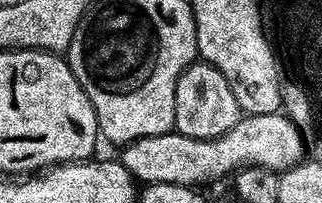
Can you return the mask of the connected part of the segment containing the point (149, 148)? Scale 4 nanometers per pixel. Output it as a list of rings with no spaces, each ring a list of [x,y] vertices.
[[[273,112],[252,116],[243,115],[222,136],[215,140],[188,138],[173,130],[148,138],[133,140],[121,149],[120,159],[135,181],[146,184],[185,184],[202,186],[213,180],[233,177],[239,168],[269,168],[270,171],[283,173],[294,167],[304,156],[303,133],[285,114]]]

